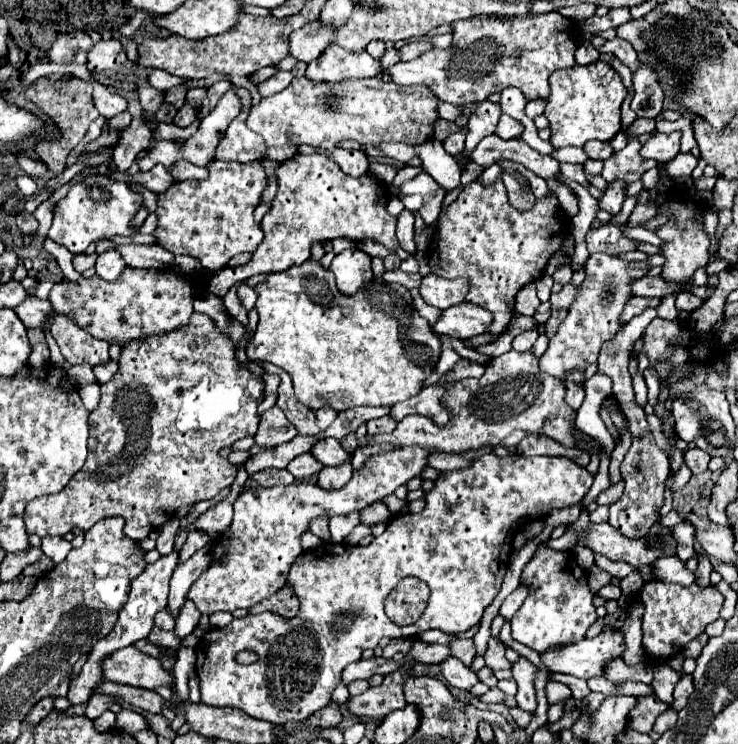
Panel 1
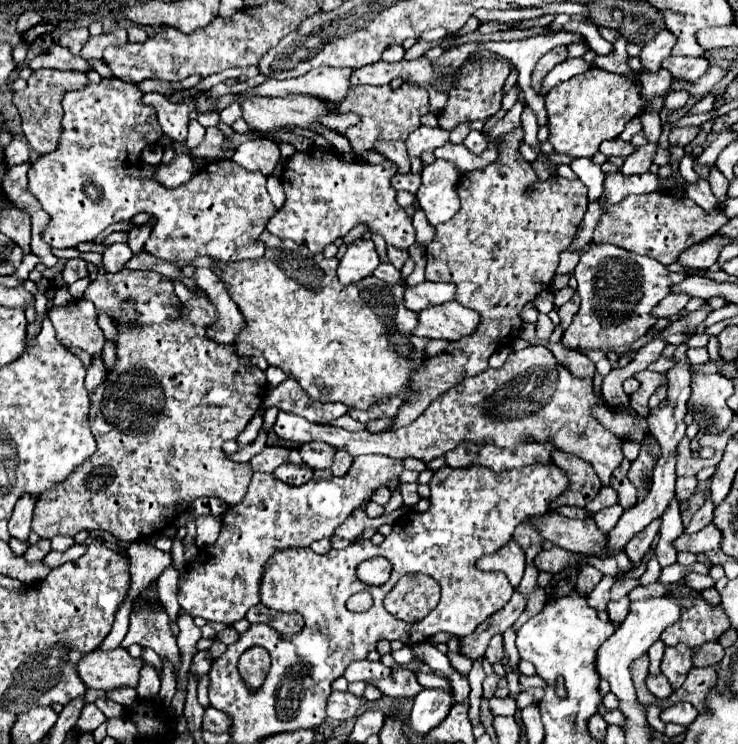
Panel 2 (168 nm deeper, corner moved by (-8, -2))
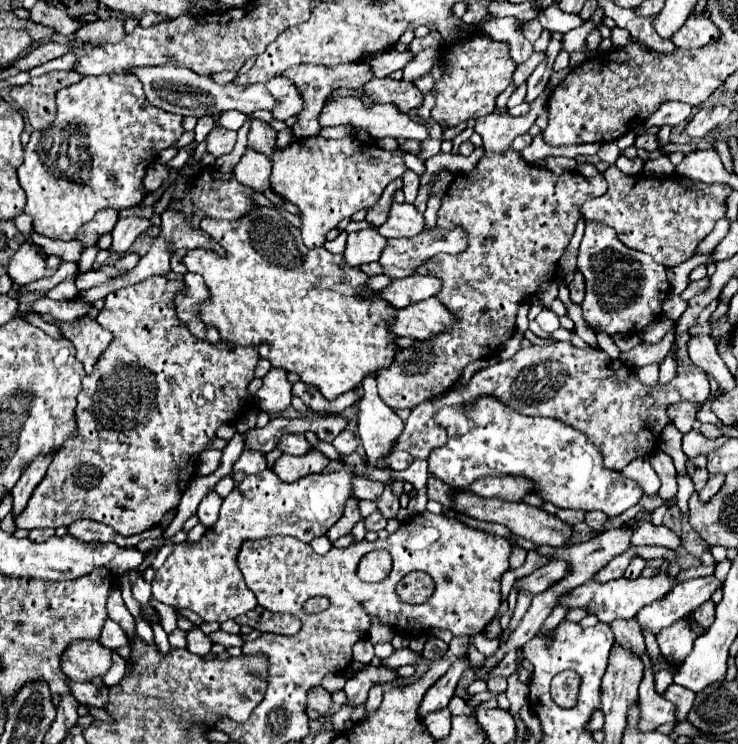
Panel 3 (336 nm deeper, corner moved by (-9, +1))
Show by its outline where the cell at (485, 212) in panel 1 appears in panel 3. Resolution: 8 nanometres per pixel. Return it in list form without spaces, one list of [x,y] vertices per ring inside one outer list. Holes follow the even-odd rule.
[[[548,91],[540,93],[540,97],[530,103],[530,111],[522,117],[510,117],[508,113],[504,115],[490,113],[476,121],[474,131],[484,139],[486,153],[470,173],[460,173],[454,177],[452,185],[448,187],[448,193],[444,195],[438,221],[436,221],[440,229],[452,229],[462,225],[468,233],[468,251],[460,255],[440,255],[426,261],[430,275],[442,281],[442,289],[440,293],[436,293],[436,297],[456,317],[456,325],[450,331],[438,333],[432,339],[416,341],[414,345],[400,349],[400,353],[396,353],[396,361],[392,361],[388,369],[380,369],[380,373],[376,373],[380,399],[388,407],[412,409],[418,403],[434,395],[440,395],[448,387],[452,387],[468,363],[482,359],[490,353],[496,353],[500,345],[504,345],[516,333],[514,329],[516,311],[522,299],[538,293],[540,283],[556,279],[556,263],[562,257],[564,247],[572,239],[576,231],[576,223],[582,219],[580,207],[584,205],[584,201],[606,193],[606,181],[602,175],[596,175],[592,179],[576,171],[554,175],[548,169],[526,163],[520,157],[520,153],[510,149],[512,141],[518,135],[528,133],[528,129],[534,125],[540,111],[546,107],[548,95],[550,95]]]

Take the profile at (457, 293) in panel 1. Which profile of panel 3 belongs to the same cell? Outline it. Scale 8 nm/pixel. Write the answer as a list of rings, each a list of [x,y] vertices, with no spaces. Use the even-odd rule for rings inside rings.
[[[410,275],[404,279],[394,279],[388,287],[380,291],[380,297],[388,301],[394,309],[402,309],[410,303],[434,297],[440,291],[440,279],[436,277],[424,277],[424,275]]]

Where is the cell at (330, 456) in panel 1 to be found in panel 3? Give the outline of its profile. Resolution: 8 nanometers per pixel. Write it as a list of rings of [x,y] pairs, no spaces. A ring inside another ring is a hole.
[[[292,433],[292,435],[288,435],[288,437],[282,437],[280,439],[280,445],[276,445],[282,453],[288,453],[288,455],[304,455],[308,449],[310,449],[310,445],[308,445],[308,441],[304,439],[304,435],[300,435],[300,433]]]

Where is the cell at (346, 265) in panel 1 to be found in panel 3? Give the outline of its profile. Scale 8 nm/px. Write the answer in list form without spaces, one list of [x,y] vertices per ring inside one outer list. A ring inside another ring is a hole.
[[[366,227],[362,231],[354,231],[348,235],[344,259],[348,265],[360,267],[364,263],[378,261],[384,247],[386,247],[386,239],[378,233],[378,229]]]

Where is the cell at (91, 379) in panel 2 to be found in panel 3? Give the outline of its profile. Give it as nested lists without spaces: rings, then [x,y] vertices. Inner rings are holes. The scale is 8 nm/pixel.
[[[90,315],[80,317],[80,321],[72,321],[64,325],[64,321],[50,321],[54,323],[62,337],[70,339],[72,345],[76,347],[76,359],[84,365],[84,371],[90,373],[102,355],[102,351],[110,345],[112,333],[102,329]]]

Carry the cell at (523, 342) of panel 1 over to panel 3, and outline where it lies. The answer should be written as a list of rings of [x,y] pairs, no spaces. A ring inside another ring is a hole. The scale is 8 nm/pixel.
[[[544,309],[544,311],[540,311],[540,313],[538,313],[536,323],[538,323],[538,325],[540,325],[540,329],[542,329],[542,331],[546,331],[546,333],[552,333],[552,331],[556,331],[556,329],[560,327],[558,317],[556,317],[552,311],[548,311],[548,309]]]

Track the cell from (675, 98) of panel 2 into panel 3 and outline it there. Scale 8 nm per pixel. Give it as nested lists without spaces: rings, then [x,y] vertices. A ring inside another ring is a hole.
[[[670,101],[670,103],[664,103],[650,119],[646,119],[644,125],[646,127],[654,127],[654,125],[672,125],[674,127],[674,125],[684,123],[690,117],[690,111],[692,111],[690,105]]]

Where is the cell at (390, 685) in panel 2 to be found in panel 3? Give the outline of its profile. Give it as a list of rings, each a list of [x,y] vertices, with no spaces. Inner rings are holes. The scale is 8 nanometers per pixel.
[[[366,665],[362,671],[358,671],[352,679],[346,681],[344,693],[346,693],[346,703],[354,705],[354,713],[350,715],[350,721],[360,721],[364,719],[366,713],[366,697],[368,697],[368,689],[374,683],[386,685],[396,681],[396,673],[392,669],[384,669],[384,667],[374,667],[374,665]]]

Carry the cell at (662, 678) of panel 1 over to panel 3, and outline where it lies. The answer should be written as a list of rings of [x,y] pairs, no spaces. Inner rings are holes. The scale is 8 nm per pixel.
[[[684,619],[684,621],[676,621],[676,625],[670,625],[668,629],[662,629],[662,633],[656,635],[656,641],[662,655],[678,667],[682,665],[684,657],[688,657],[688,653],[692,651],[696,637],[698,635],[692,633],[688,619]]]

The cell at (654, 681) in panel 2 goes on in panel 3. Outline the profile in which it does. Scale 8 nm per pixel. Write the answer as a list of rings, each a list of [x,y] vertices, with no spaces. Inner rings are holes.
[[[672,683],[668,687],[668,691],[664,693],[664,697],[676,705],[676,721],[686,721],[688,711],[690,711],[690,707],[694,703],[694,693]]]

